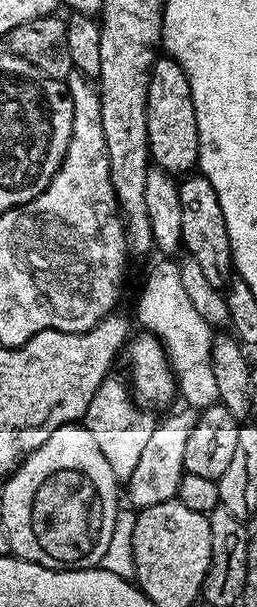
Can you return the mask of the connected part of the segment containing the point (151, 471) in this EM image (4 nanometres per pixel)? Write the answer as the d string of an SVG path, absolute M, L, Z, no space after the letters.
M189 407L182 408L183 410L168 416L166 419L162 418L155 424L151 434L151 438L147 440L147 444L143 448L143 453L140 454L140 460L136 463L136 468L132 471L126 482L128 488L128 497L131 502L129 504L136 509L143 509L148 506L155 506L156 503L162 503L173 500L178 493L180 481L185 472L183 467L184 461L184 446L188 443L188 437L191 435L192 427L195 426L195 419L197 417L197 410Z

